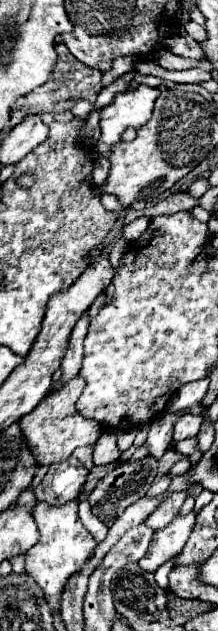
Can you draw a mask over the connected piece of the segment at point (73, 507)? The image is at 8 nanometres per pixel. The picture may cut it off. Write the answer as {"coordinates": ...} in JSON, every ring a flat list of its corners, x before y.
{"coordinates":[[38,502,32,516,34,516,36,524,38,524,40,540,26,554,26,572,42,588,42,592,46,596,46,602,52,608,52,614,56,614,56,612,60,612,60,596,62,596,68,580,74,574,82,572,84,564,94,554,96,542,94,542,94,538,90,536,90,532,82,526,82,522,78,518,78,502,68,502,62,508]]}

